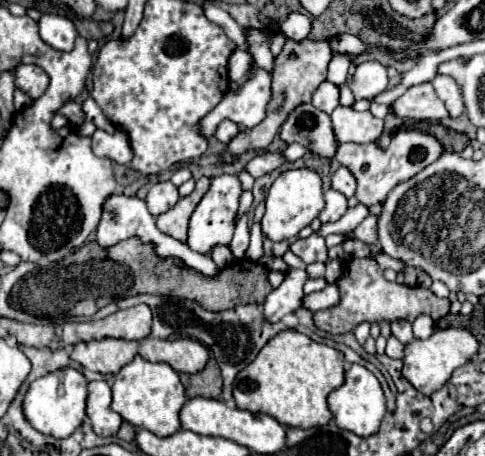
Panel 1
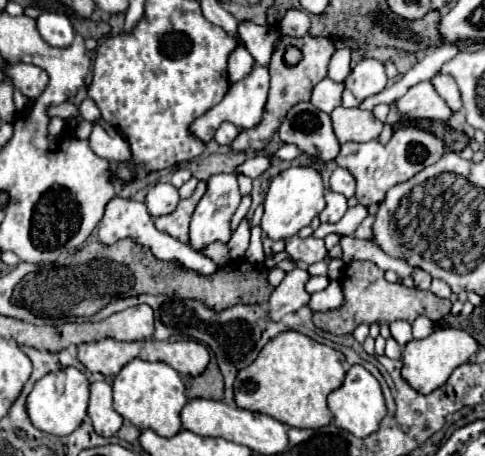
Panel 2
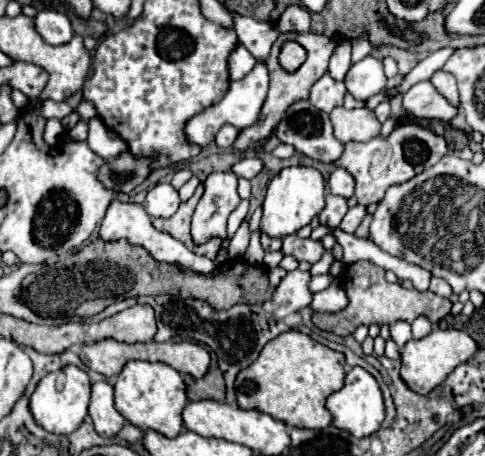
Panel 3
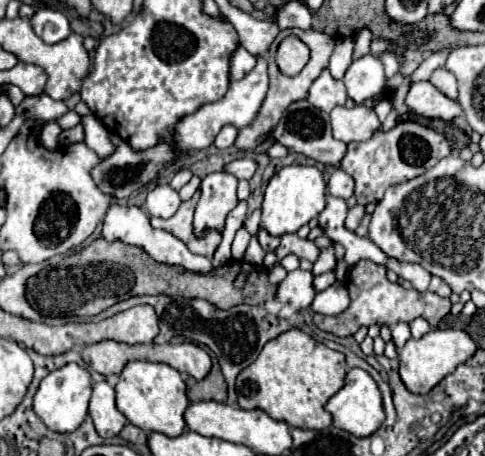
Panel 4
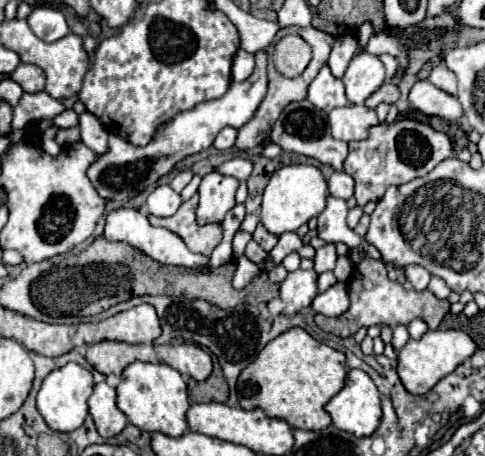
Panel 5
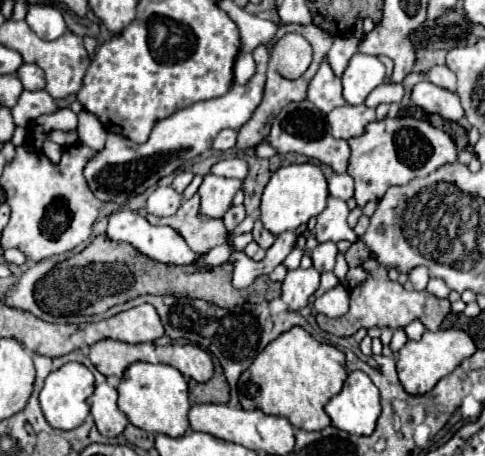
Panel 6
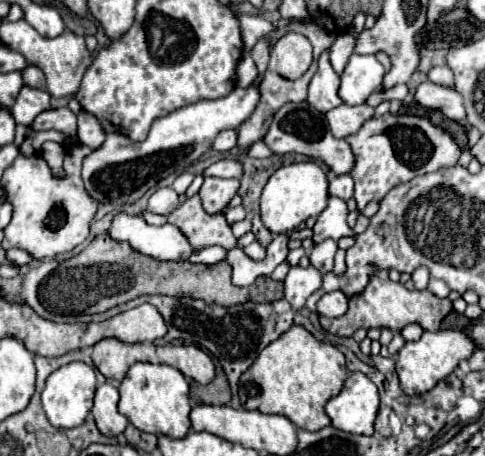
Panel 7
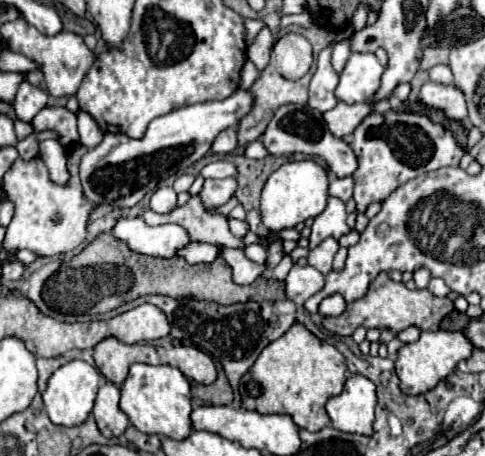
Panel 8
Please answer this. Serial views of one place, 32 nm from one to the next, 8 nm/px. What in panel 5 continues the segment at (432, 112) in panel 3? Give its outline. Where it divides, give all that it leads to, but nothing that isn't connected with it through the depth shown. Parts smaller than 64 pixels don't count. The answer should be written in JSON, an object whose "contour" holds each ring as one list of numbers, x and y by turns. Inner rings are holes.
{"contour":[[428,80,414,84,414,88,410,90,410,104,426,116,440,116,448,122,454,122,464,114,456,96,436,88]]}

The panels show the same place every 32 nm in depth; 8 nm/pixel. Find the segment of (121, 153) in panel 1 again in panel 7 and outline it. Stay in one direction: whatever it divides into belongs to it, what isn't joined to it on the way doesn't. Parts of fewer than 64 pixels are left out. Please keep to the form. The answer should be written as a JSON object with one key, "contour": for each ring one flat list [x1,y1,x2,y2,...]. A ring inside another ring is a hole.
{"contour":[[90,112,78,114,78,140,88,148,98,148,104,142,104,130,100,128,98,120]]}

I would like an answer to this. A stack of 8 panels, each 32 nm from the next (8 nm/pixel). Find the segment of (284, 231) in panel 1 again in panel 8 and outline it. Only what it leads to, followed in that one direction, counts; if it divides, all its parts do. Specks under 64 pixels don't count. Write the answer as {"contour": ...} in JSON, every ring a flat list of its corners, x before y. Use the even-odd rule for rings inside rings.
{"contour":[[298,160,282,164,276,172,270,174,262,190,260,198,262,222,272,232,294,228,298,222,318,216,326,208,326,200,328,200,328,172,320,164,316,164,314,160]]}

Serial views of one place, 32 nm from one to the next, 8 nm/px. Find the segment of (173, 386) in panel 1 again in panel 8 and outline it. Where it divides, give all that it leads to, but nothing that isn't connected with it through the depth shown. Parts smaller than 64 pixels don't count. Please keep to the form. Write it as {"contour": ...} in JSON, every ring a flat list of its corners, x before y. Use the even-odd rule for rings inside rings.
{"contour":[[132,364,130,374,122,384,120,408,126,412,130,422,144,434,168,436,174,440,186,440,192,432,190,412,192,396,190,382,174,366,150,366,150,364]]}

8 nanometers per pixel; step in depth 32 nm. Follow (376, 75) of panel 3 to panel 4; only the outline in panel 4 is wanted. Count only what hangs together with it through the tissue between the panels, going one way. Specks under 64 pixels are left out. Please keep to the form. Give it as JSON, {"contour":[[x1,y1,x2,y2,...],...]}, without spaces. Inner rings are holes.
{"contour":[[366,54,350,64,344,76,344,86,348,92,348,98,356,104,362,104,366,98,372,98,380,94,386,86,384,66,378,56]]}

